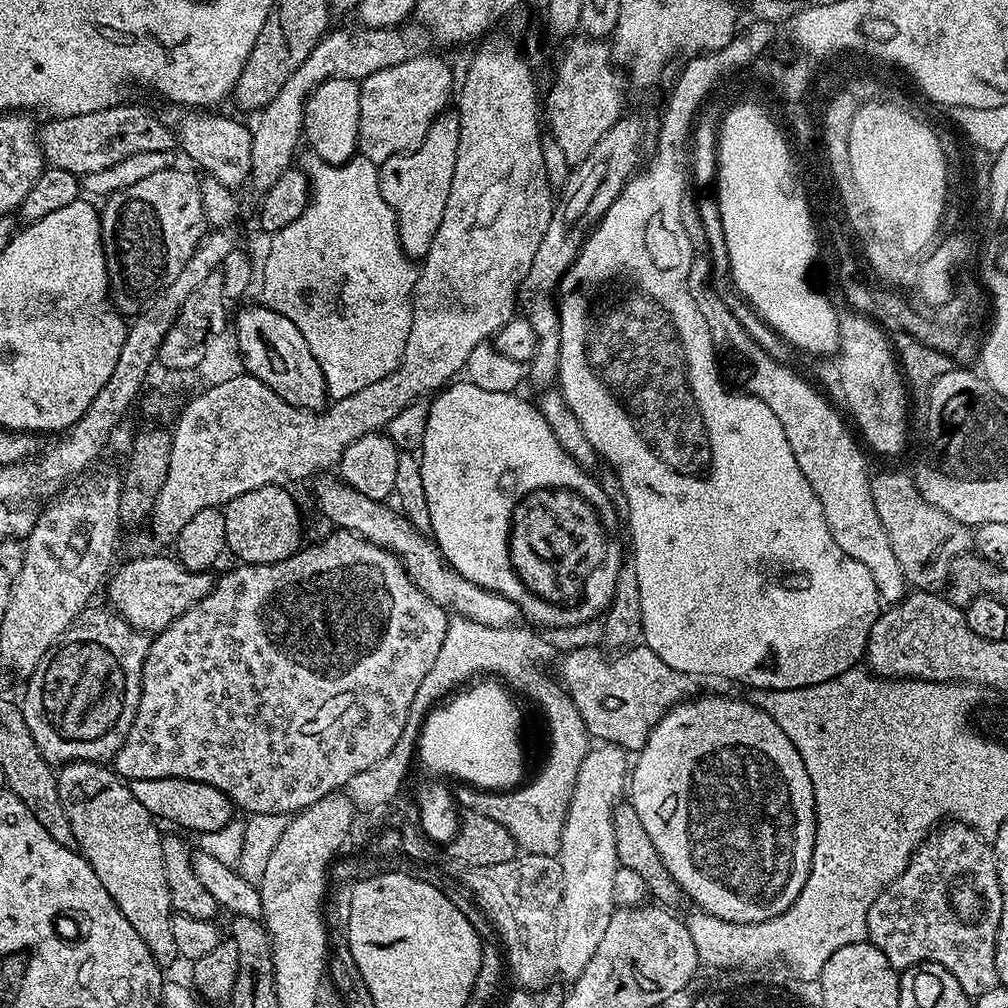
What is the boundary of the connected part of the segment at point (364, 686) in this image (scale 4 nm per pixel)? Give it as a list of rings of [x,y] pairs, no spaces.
[[[332,530],[332,533],[321,544],[316,544],[313,548],[308,548],[308,546],[301,547],[300,551],[282,562],[274,562],[273,564],[245,564],[240,562],[235,566],[237,568],[230,569],[221,580],[219,577],[213,583],[212,589],[208,591],[204,600],[200,600],[194,606],[190,606],[190,610],[186,610],[178,619],[170,622],[170,626],[166,626],[162,631],[155,633],[151,637],[148,653],[146,654],[146,662],[144,663],[144,673],[142,674],[142,690],[140,691],[140,701],[138,702],[138,714],[130,726],[130,734],[126,738],[126,742],[115,754],[114,771],[117,776],[128,782],[145,780],[146,778],[182,778],[183,780],[193,780],[194,782],[206,782],[210,786],[222,790],[222,794],[226,794],[232,800],[233,805],[239,811],[241,808],[244,814],[254,816],[258,814],[274,814],[275,816],[287,817],[289,814],[295,814],[301,812],[303,808],[308,808],[314,802],[322,799],[323,796],[339,793],[354,777],[362,774],[362,770],[370,770],[370,766],[382,762],[382,758],[386,758],[386,754],[390,754],[390,750],[394,750],[398,738],[402,738],[402,726],[406,726],[406,714],[410,710],[410,702],[414,702],[414,694],[418,691],[418,685],[422,683],[422,678],[426,678],[426,673],[429,672],[430,666],[434,666],[434,658],[438,658],[438,650],[442,650],[442,638],[446,638],[450,616],[445,609],[436,605],[410,579],[408,572],[401,566],[399,557],[396,557],[393,552],[386,551],[385,548],[379,548],[377,544],[371,544],[369,540],[363,540],[356,532]]]

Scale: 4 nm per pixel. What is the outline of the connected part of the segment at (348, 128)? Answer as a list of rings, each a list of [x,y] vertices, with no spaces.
[[[330,78],[322,82],[310,94],[304,107],[304,131],[306,144],[312,147],[311,155],[327,164],[345,164],[357,155],[358,118],[360,117],[360,86],[355,80]]]

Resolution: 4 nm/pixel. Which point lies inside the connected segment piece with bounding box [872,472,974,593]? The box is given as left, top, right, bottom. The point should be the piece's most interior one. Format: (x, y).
(926, 542)

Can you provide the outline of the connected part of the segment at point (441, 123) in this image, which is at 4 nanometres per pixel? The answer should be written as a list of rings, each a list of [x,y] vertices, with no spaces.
[[[445,110],[432,123],[426,138],[413,152],[391,156],[386,163],[379,165],[382,198],[386,198],[390,210],[396,212],[400,245],[410,258],[423,258],[430,250],[430,242],[434,242],[434,234],[438,234],[438,222],[442,222],[446,198],[450,198],[459,137],[459,111]]]

